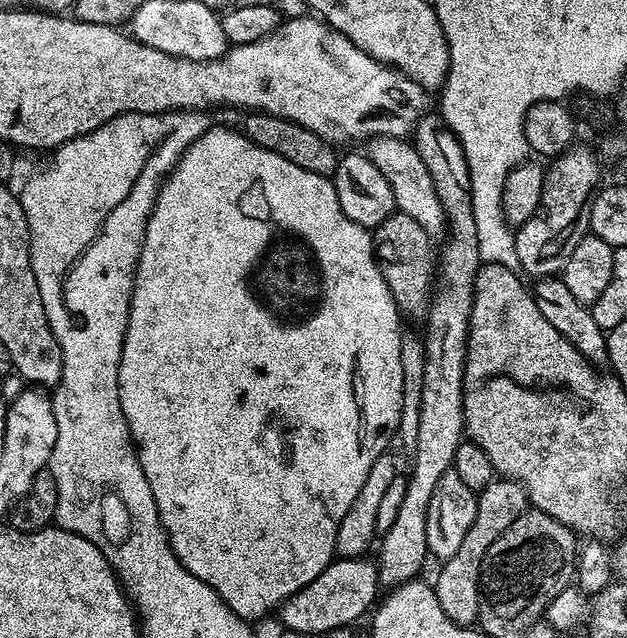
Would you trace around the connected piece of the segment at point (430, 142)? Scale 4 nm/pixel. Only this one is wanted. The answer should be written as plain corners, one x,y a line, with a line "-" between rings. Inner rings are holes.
429,113
417,122
417,130
411,136
423,165
431,173
431,181
439,201
445,210
448,235
445,248
439,251
439,286
429,300
427,318
424,320
425,360
423,361
423,397
420,410
418,443
413,456
413,480
405,484
403,501
395,516
395,525
380,536
381,552
375,555
377,581
382,588
392,589
408,583
422,573
421,566
430,558
427,545
427,509
431,505
431,493
439,485
439,477
447,473
455,461
455,453
466,438
465,410
463,409
463,377
465,354
469,344
469,314
473,308
473,283
477,271
483,266
479,257
479,237
475,233
475,213
471,205
471,181
465,154
455,133
440,114
-
417,515
417,535
405,522

